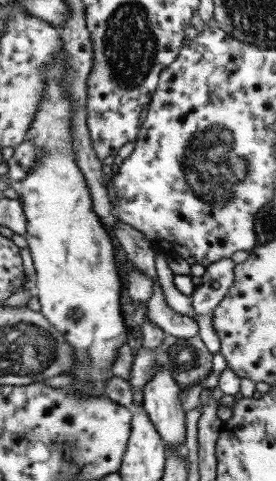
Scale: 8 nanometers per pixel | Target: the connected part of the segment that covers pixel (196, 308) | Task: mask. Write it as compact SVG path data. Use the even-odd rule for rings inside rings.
M229 258L208 264L199 277L200 284L195 286L189 296L193 306L192 318L198 327L197 336L210 355L219 352L219 340L212 324L213 310L232 285L234 266Z

